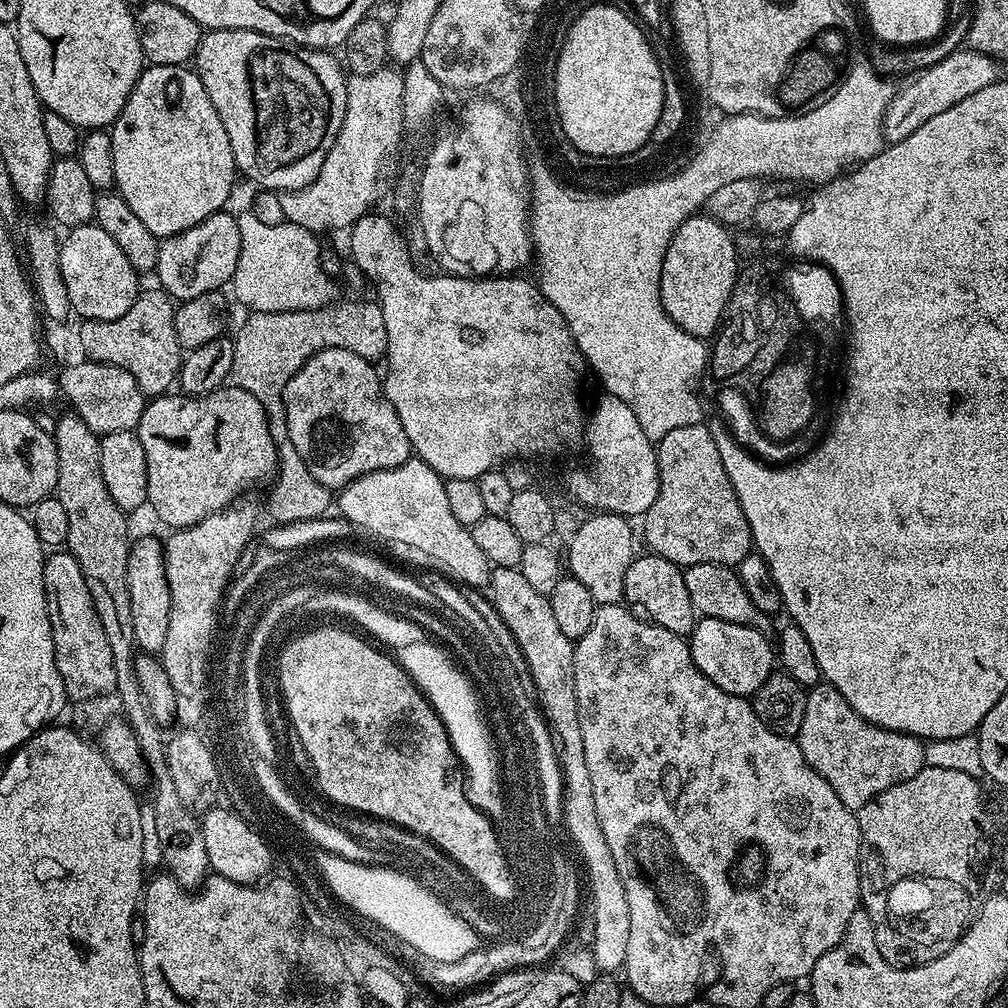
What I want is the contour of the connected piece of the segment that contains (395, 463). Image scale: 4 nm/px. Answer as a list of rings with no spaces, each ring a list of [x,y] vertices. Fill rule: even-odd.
[[[327,348],[310,357],[302,370],[298,370],[298,374],[294,374],[286,384],[284,405],[290,442],[294,442],[298,454],[302,454],[306,470],[310,470],[310,474],[314,474],[314,478],[327,488],[339,490],[360,476],[397,468],[413,455],[412,444],[406,438],[406,430],[402,430],[398,410],[384,393],[381,373],[372,368],[375,368],[373,361],[350,350]]]

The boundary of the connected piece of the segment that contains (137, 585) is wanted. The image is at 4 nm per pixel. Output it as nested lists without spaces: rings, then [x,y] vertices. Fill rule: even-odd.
[[[144,536],[128,549],[126,570],[130,590],[130,610],[134,622],[134,638],[141,653],[158,654],[166,642],[166,629],[170,626],[170,594],[166,582],[164,544],[152,536]]]

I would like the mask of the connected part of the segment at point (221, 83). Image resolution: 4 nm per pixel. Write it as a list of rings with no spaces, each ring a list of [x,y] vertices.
[[[214,28],[205,31],[200,37],[200,45],[194,57],[194,71],[200,77],[206,94],[210,94],[210,102],[214,102],[214,110],[218,110],[218,118],[222,118],[222,126],[226,126],[226,135],[230,137],[230,150],[234,150],[234,162],[237,173],[253,176],[264,190],[275,190],[277,193],[293,192],[296,188],[305,188],[314,178],[318,178],[318,170],[322,170],[322,162],[326,162],[326,154],[330,154],[330,146],[334,146],[334,138],[338,138],[338,130],[342,130],[342,122],[346,114],[346,79],[345,69],[341,61],[336,60],[331,51],[318,48],[305,48],[287,40],[279,40],[277,36],[264,36],[261,32],[246,32],[242,28]]]

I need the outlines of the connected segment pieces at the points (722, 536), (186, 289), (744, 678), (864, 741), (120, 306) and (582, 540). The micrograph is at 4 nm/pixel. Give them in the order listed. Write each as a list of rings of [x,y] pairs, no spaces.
[[[701,422],[694,426],[682,426],[678,430],[670,430],[666,438],[658,441],[656,461],[658,462],[658,498],[654,498],[654,506],[642,517],[644,523],[644,540],[655,555],[666,558],[681,566],[689,564],[727,564],[735,566],[753,551],[752,531],[746,522],[746,514],[742,514],[742,506],[734,494],[734,486],[730,486],[730,478],[726,478],[726,466],[722,466],[722,457],[718,454],[718,446],[714,446],[712,428]]]
[[[228,210],[215,212],[210,218],[198,222],[198,226],[190,226],[190,230],[160,240],[154,276],[160,279],[157,280],[159,287],[176,302],[198,298],[198,294],[219,292],[232,279],[241,246],[242,234],[238,234],[236,216]]]
[[[706,616],[697,619],[690,633],[690,647],[698,670],[702,670],[714,686],[735,696],[751,698],[774,671],[774,644],[768,638],[756,628]]]
[[[821,682],[807,689],[806,718],[802,718],[798,743],[806,762],[842,798],[842,806],[859,810],[882,790],[914,778],[926,767],[924,744],[915,736],[879,728],[864,720],[833,685]]]
[[[94,222],[73,228],[67,235],[60,245],[60,261],[62,282],[66,282],[66,290],[70,293],[73,313],[84,320],[122,318],[142,291],[141,277],[136,268],[130,266],[130,258],[126,258],[118,242]]]
[[[596,512],[576,528],[566,552],[566,568],[570,575],[595,598],[597,605],[619,604],[624,598],[626,570],[631,566],[637,551],[636,540],[632,537],[629,517],[613,512]]]

